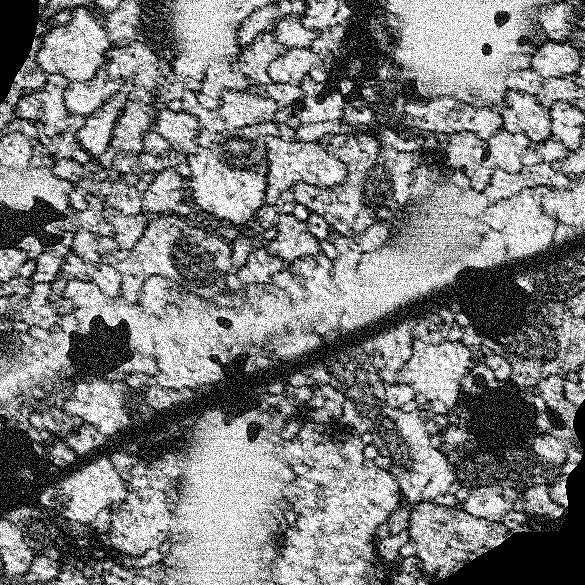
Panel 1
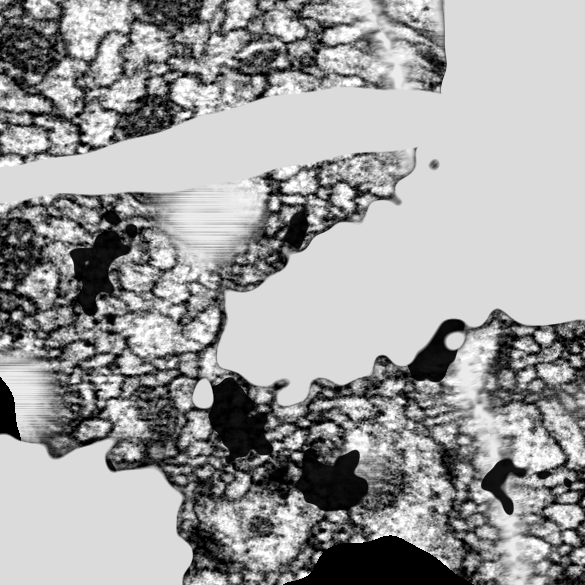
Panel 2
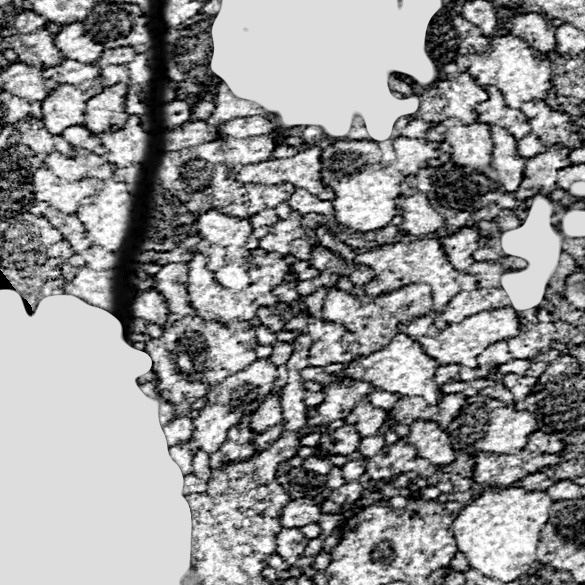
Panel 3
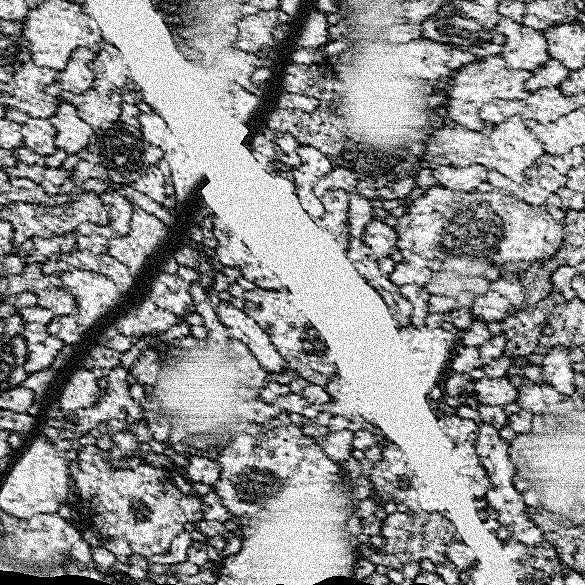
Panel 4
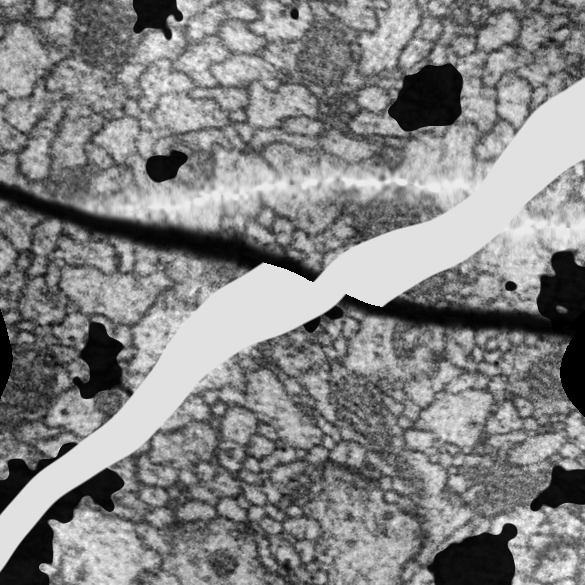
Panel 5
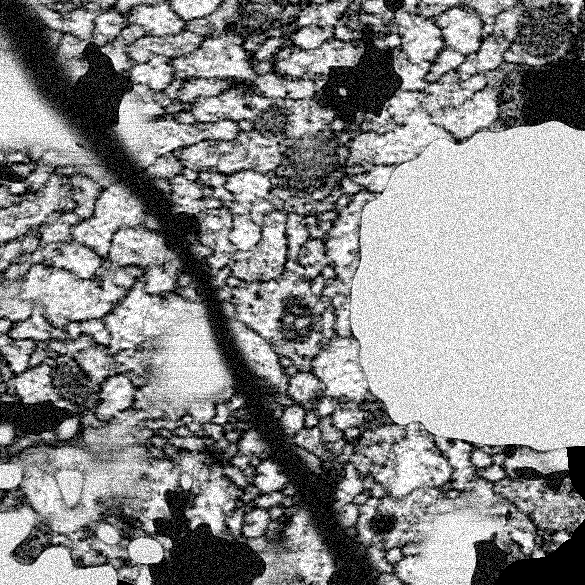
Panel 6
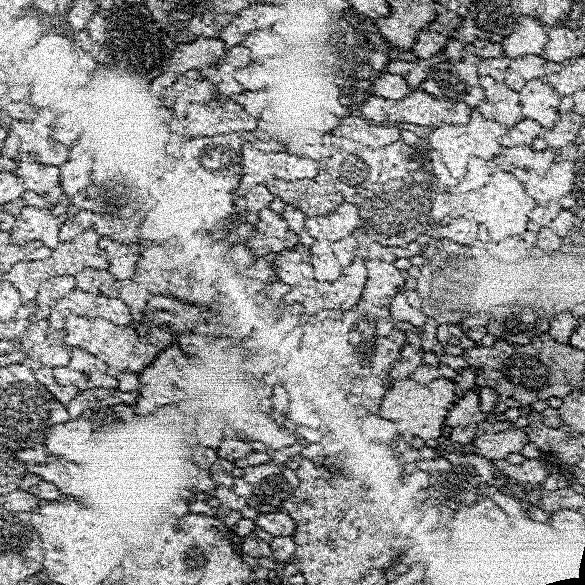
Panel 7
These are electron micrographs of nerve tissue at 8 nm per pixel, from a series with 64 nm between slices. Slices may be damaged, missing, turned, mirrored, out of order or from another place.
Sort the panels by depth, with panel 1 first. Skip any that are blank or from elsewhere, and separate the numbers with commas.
1, 5, 7, 3, 6, 4, 2

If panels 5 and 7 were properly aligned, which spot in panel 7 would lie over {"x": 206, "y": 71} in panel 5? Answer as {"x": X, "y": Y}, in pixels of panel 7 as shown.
{"x": 233, "y": 81}

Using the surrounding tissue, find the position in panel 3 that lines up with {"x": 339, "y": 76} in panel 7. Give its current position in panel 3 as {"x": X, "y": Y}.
{"x": 214, "y": 82}

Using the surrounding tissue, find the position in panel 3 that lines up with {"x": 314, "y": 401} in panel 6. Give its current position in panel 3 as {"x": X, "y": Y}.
{"x": 175, "y": 446}

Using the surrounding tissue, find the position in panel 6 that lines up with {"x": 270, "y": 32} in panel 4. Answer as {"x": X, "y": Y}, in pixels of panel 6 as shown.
{"x": 123, "y": 52}

